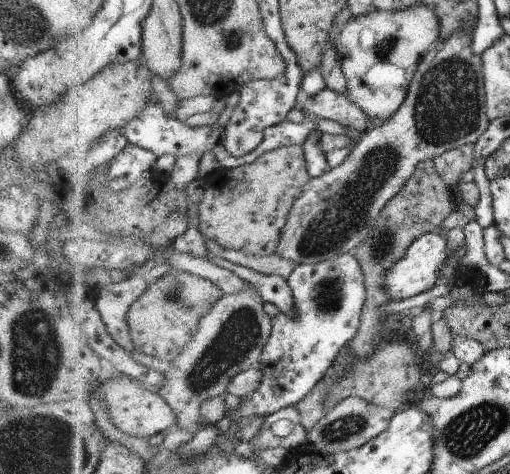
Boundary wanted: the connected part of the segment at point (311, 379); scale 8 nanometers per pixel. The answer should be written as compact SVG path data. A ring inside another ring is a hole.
M343 253L335 259L321 261L317 265L298 264L289 277L294 291L294 303L297 305L299 319L289 319L287 313L281 312L274 318L274 332L265 347L263 359L258 367L265 375L261 387L244 398L243 405L235 409L231 420L251 415L267 416L299 405L321 383L321 378L328 373L341 347L356 336L365 305L365 287L363 274L359 269L355 255Z

